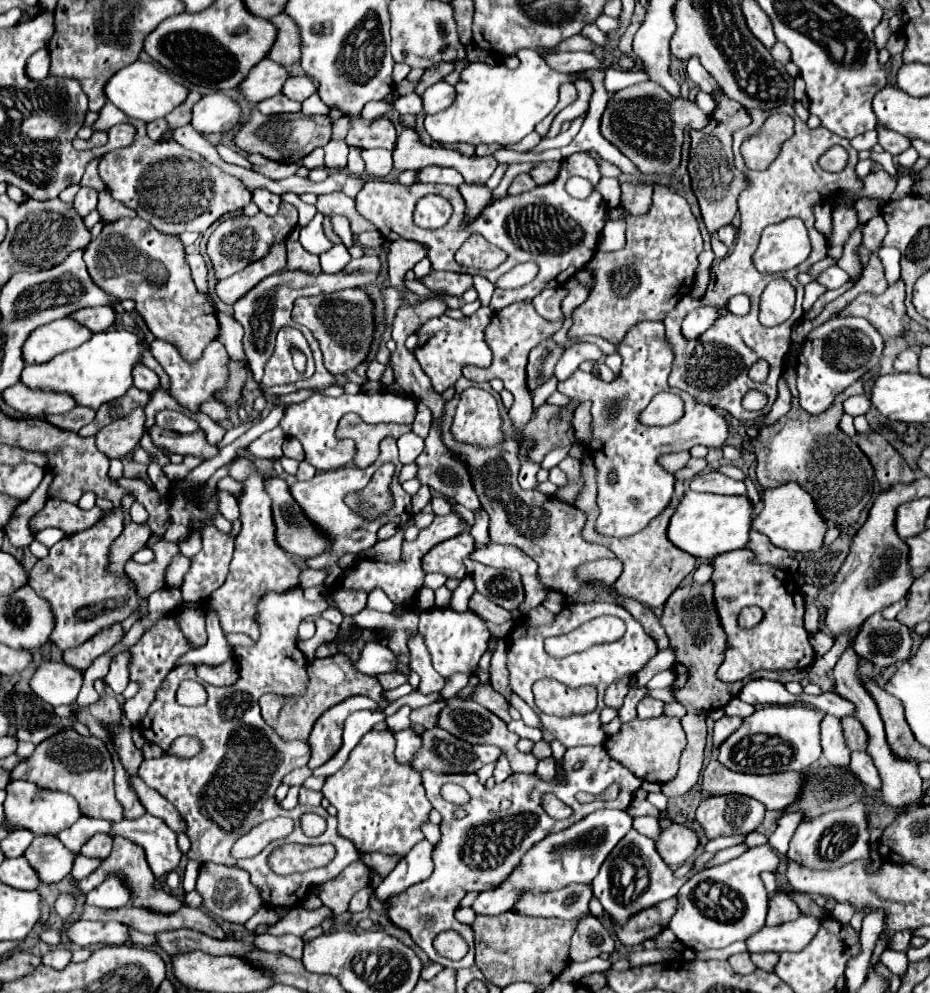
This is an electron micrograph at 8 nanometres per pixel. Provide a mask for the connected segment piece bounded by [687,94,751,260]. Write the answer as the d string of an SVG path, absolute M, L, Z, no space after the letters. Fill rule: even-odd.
M725 94L715 96L715 108L709 114L709 124L703 130L691 130L691 150L689 150L689 176L691 176L691 188L697 196L701 216L705 222L705 228L711 234L711 246L715 252L715 258L721 260L727 254L727 246L719 242L715 236L717 230L725 224L729 224L737 214L737 198L747 188L747 176L735 168L733 162L733 150L731 150L731 134L739 128L745 128L751 122L749 112L743 110L737 102L729 100Z

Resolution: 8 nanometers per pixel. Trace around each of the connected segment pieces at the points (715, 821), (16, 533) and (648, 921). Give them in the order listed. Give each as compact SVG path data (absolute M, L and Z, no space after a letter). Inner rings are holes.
M731 794L707 798L697 808L697 822L709 840L755 832L765 816L765 806L753 798Z
M47 472L45 478L43 478L43 482L39 484L39 488L29 496L27 502L23 502L23 504L15 510L11 522L5 526L7 536L9 536L9 542L11 542L15 548L29 548L33 534L31 534L31 530L27 528L27 522L29 522L29 518L31 518L35 512L39 512L39 508L43 508L43 504L47 502L47 492L49 492L51 482L53 482L53 474Z
M677 898L665 900L663 904L657 904L655 908L645 908L643 912L637 912L627 920L623 928L613 928L615 936L625 946L641 944L643 940L655 938L663 928L667 928L673 912L677 908Z

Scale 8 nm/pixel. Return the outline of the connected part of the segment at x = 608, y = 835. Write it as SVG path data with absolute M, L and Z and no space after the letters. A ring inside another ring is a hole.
M597 810L585 816L583 820L579 820L577 824L565 828L563 832L545 836L541 842L533 844L527 850L519 866L509 874L509 878L503 884L481 892L471 908L475 910L475 914L495 916L513 910L513 906L519 902L519 898L525 892L547 894L547 892L561 890L569 884L591 884L603 860L611 854L617 842L631 830L631 822L633 818L623 810Z

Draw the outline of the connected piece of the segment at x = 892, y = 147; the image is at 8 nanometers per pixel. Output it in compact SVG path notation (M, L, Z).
M877 128L879 132L879 144L891 154L891 156L899 156L901 152L905 152L907 148L911 148L909 138L899 136L897 132L891 132L887 128Z

